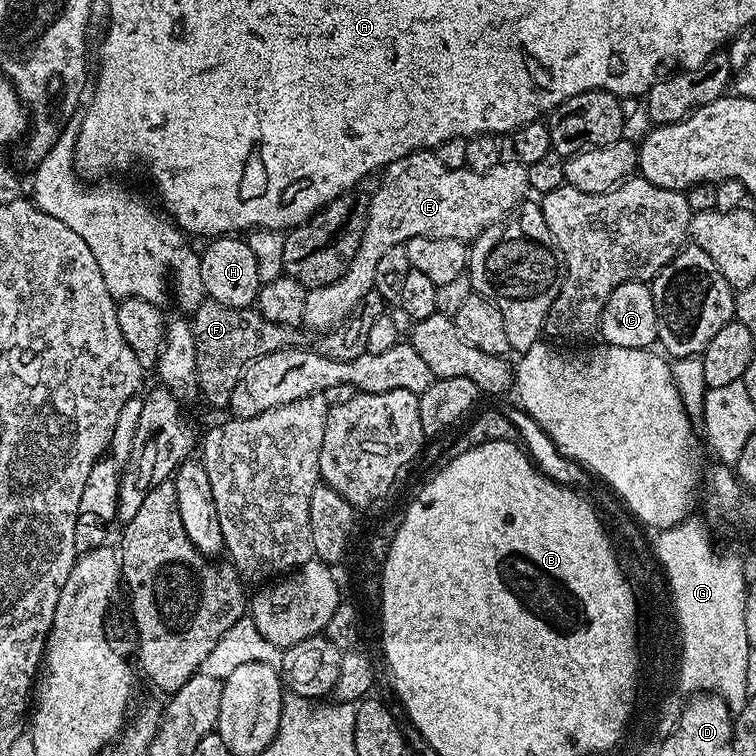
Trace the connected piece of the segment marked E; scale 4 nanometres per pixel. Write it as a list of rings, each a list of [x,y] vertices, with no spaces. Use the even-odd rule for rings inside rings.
[[[421,150],[403,156],[383,169],[372,200],[367,201],[368,221],[360,245],[344,275],[333,281],[336,288],[374,288],[374,270],[378,258],[395,244],[404,245],[410,238],[454,238],[471,242],[491,225],[498,224],[518,205],[529,191],[528,169],[522,164],[502,164],[489,172],[471,172],[469,168],[444,168],[435,151]]]

